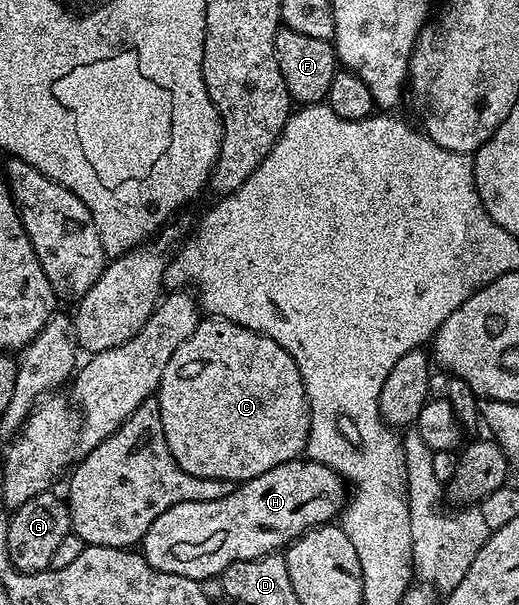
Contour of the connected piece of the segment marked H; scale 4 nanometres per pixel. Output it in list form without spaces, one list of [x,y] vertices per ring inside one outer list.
[[[297,460],[278,464],[262,476],[254,476],[248,482],[241,482],[234,492],[222,496],[222,500],[202,500],[174,504],[146,532],[142,543],[144,558],[155,570],[170,572],[174,576],[186,576],[197,580],[215,579],[230,564],[238,560],[265,558],[267,554],[283,551],[292,545],[296,538],[301,538],[307,530],[315,526],[327,526],[332,518],[341,513],[346,505],[346,483],[339,474],[330,468],[311,460]]]

